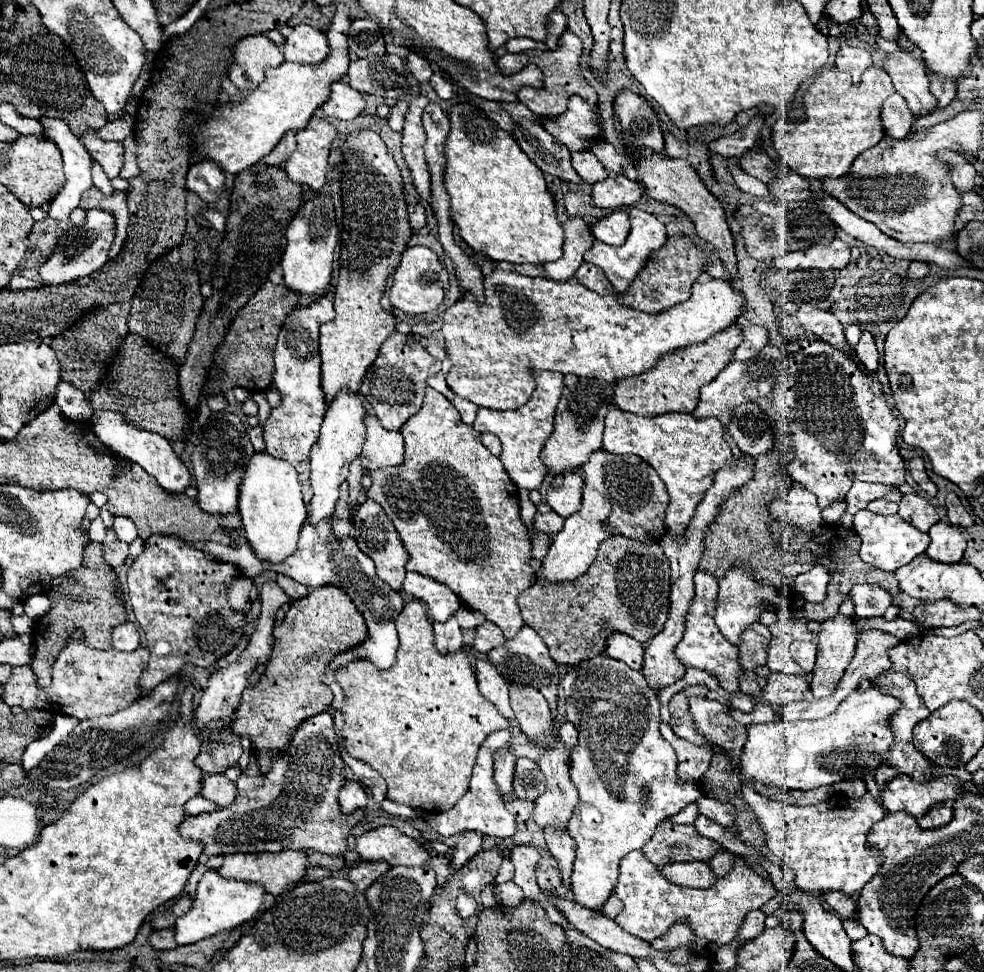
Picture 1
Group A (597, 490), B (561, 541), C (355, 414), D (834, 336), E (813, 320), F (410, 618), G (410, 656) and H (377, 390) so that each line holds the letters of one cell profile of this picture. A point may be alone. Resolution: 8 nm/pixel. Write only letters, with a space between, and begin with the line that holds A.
A B
C
D E
F G
H

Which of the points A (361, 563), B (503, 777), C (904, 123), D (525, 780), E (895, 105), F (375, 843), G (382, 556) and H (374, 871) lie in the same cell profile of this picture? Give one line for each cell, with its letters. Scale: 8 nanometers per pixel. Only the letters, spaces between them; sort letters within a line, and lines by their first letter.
A
B
C E
D
F
G
H

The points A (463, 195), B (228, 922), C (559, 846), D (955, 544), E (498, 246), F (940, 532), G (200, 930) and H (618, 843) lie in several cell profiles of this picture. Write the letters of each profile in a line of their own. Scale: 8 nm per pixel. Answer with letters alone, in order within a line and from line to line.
A E
B G
C
D F
H

